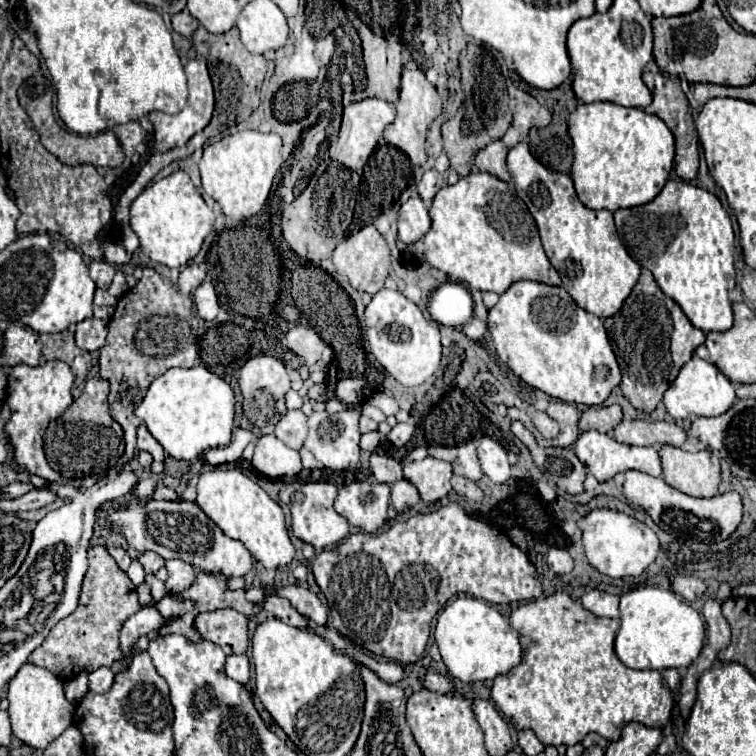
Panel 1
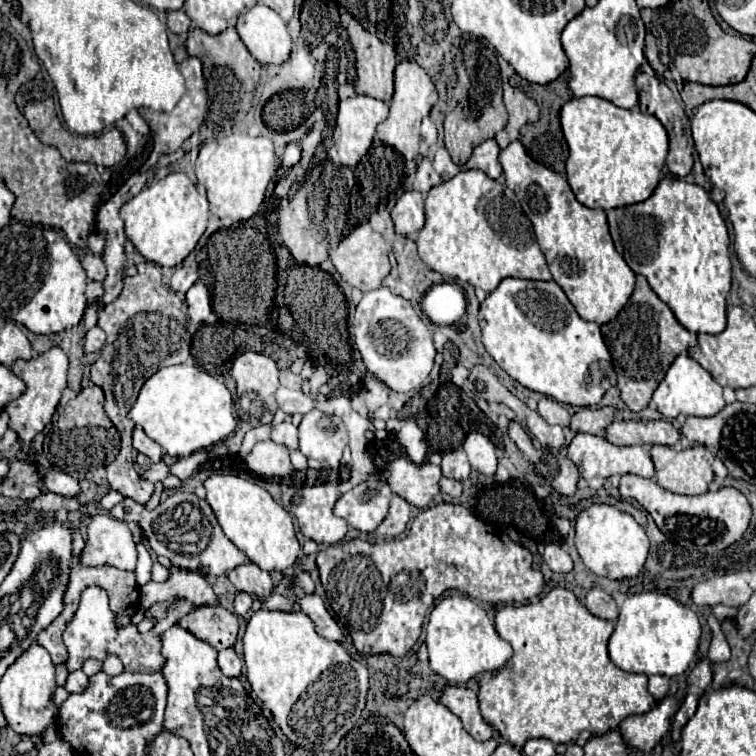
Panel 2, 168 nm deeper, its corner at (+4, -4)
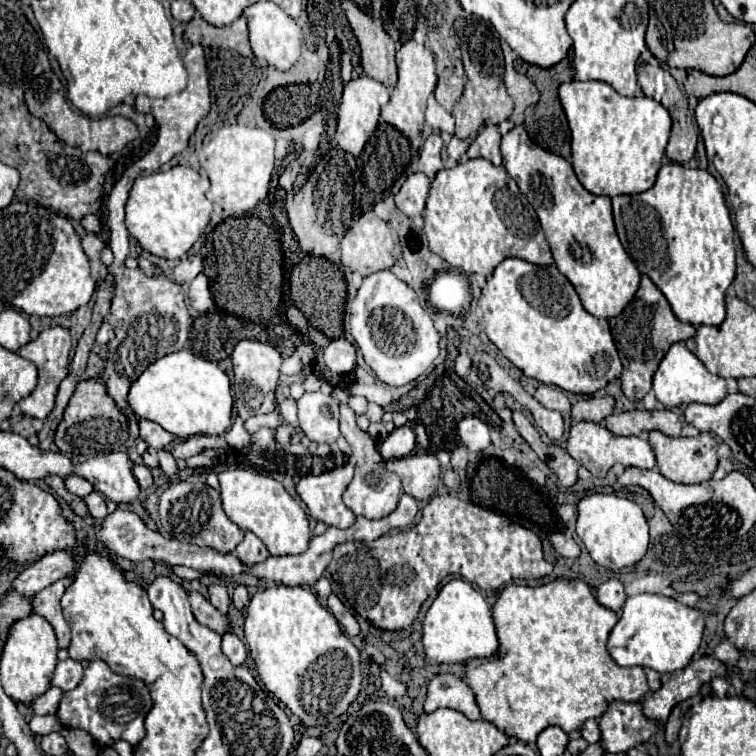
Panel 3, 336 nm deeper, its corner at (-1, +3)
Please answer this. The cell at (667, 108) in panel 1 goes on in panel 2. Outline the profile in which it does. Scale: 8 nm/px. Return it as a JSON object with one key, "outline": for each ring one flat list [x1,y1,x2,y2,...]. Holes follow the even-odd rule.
{"outline":[[638,70,638,74,636,74,636,88,638,88,638,96,640,96,640,102,638,102,640,110,656,116,668,132,668,138,670,138,670,152,668,152,668,158,666,158,668,170,672,174,684,178,692,170,694,140,690,136,690,122,688,122,688,116,684,112,684,104,682,104,680,96,674,96,672,90,656,74,644,72,644,70]]}

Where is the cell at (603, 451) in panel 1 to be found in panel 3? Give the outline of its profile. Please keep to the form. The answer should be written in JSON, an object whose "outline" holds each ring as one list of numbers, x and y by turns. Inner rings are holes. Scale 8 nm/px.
{"outline":[[589,421,575,423,571,427,571,431,569,431,567,451,583,467,587,467,591,471,591,475,595,475,595,477,605,477,607,471,615,463,621,463,625,467,639,467,639,469,653,469,655,467,655,453,653,453,653,449,651,449,647,439,613,435,603,423,601,425,599,423,589,423]]}

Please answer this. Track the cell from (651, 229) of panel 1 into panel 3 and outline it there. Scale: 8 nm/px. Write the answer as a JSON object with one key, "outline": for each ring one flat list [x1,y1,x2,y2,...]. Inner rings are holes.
{"outline":[[667,163,649,191,613,197,613,217,625,251,667,297,679,321,695,327,723,323,725,291,735,279,735,231,721,185,709,171]]}

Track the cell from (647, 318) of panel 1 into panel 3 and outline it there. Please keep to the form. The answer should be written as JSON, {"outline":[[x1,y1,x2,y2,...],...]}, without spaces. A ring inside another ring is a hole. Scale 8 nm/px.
{"outline":[[647,275,641,277,641,285,639,285,639,291,635,293,633,301,623,309,621,315,609,319,609,325,611,325,611,333,613,333,619,357,623,361,621,387,623,387,623,393,631,401,641,401,649,393,653,375,655,375,657,367,661,365,669,347,673,343,687,341,695,335,695,327,689,323,683,323,675,317,669,301]]}

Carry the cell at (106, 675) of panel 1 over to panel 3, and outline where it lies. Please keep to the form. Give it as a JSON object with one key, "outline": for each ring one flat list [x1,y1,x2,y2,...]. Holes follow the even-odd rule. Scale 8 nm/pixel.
{"outline":[[65,659,65,661,57,663,55,675,53,675,55,687,61,687,63,691,71,691,71,689,75,689,75,685,79,685,81,679,83,679,83,665,79,661]]}

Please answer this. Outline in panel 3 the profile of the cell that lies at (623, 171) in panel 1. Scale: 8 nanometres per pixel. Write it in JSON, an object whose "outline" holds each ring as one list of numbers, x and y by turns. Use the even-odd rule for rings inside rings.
{"outline":[[571,81,559,87,571,129,571,163,579,183,593,195,633,195,653,187,671,133,667,109,649,99,623,97,603,81]]}

